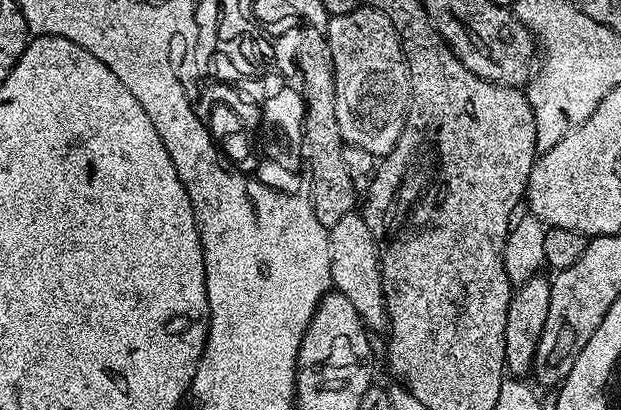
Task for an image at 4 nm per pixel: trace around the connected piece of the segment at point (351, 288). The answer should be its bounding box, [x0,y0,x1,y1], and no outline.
[327,213,389,332]

